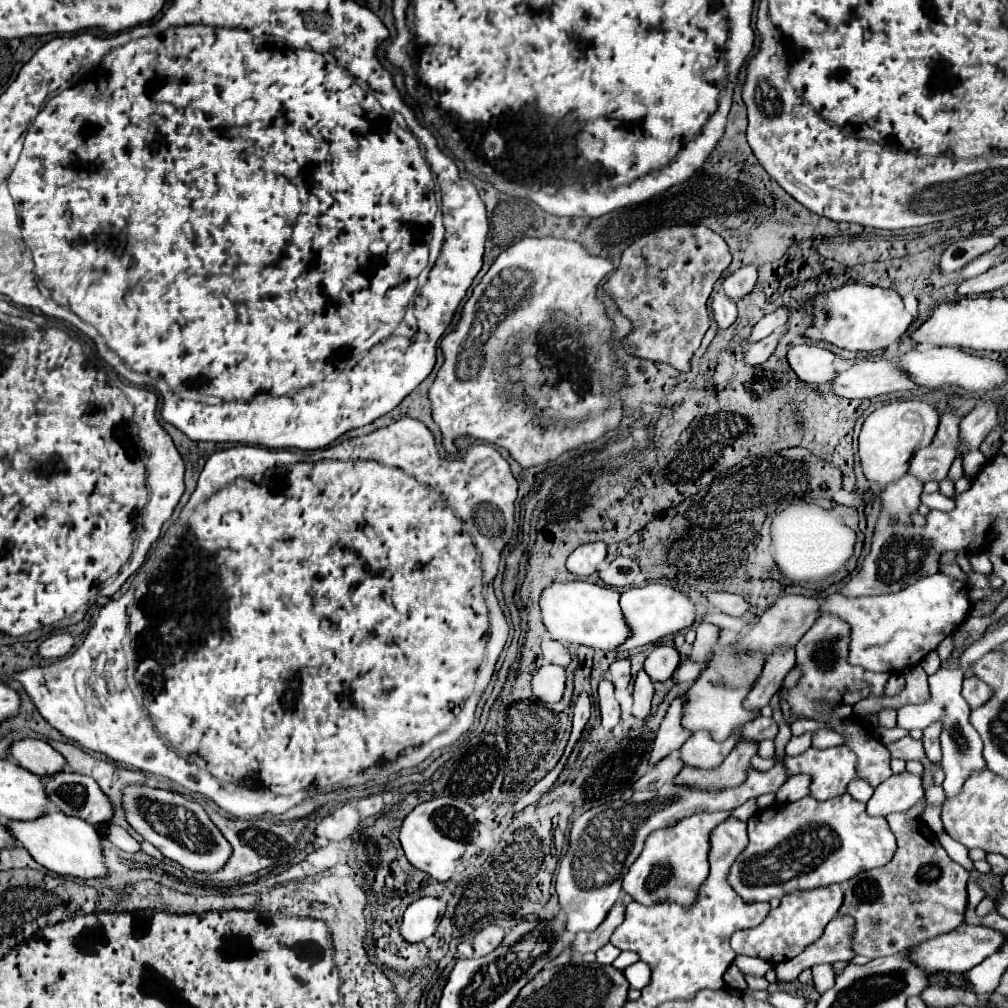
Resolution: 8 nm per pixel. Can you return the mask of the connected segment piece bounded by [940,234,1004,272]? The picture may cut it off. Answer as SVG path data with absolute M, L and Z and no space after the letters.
M980 234L980 236L970 236L970 238L962 238L954 244L950 244L942 258L940 258L940 270L942 272L954 272L964 268L968 262L972 262L974 258L978 258L980 254L992 250L998 242L1002 242L1004 238L994 236L994 234Z

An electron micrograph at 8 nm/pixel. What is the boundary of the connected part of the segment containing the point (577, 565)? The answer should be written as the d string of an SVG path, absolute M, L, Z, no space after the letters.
M588 542L578 546L566 562L566 568L574 576L588 576L598 570L598 564L606 558L606 544L604 542Z

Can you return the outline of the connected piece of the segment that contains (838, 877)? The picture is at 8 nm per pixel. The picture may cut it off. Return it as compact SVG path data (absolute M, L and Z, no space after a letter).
M850 794L832 798L826 802L806 796L790 804L774 804L766 810L758 810L748 820L748 846L738 854L730 866L726 882L744 902L770 902L782 900L796 890L814 890L834 882L848 882L856 874L872 868L880 868L892 860L896 852L896 840L890 832L886 818L872 818L862 802L856 802Z

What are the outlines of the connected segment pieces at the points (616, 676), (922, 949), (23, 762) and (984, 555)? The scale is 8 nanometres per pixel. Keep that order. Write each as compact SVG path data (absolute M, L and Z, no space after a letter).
M616 660L610 666L610 680L616 688L626 688L630 684L630 660Z
M964 924L964 926L956 928L954 932L938 934L926 942L920 942L918 946L912 948L912 954L908 954L908 958L912 960L912 964L922 968L926 974L938 974L938 972L964 974L964 972L972 970L976 964L980 964L984 958L994 954L1002 946L1002 942L1004 942L1004 934L1000 934L1000 932L994 932L994 930L982 928L982 926Z
M24 738L12 742L8 754L16 764L38 776L56 774L64 766L64 756L56 752L48 742L36 738Z
M976 552L970 556L970 564L974 572L990 572L992 562L990 562L990 552Z

